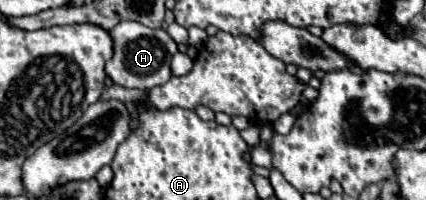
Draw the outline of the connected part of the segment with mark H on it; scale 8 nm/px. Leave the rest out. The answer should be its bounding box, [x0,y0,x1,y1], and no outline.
[105,22,177,90]

